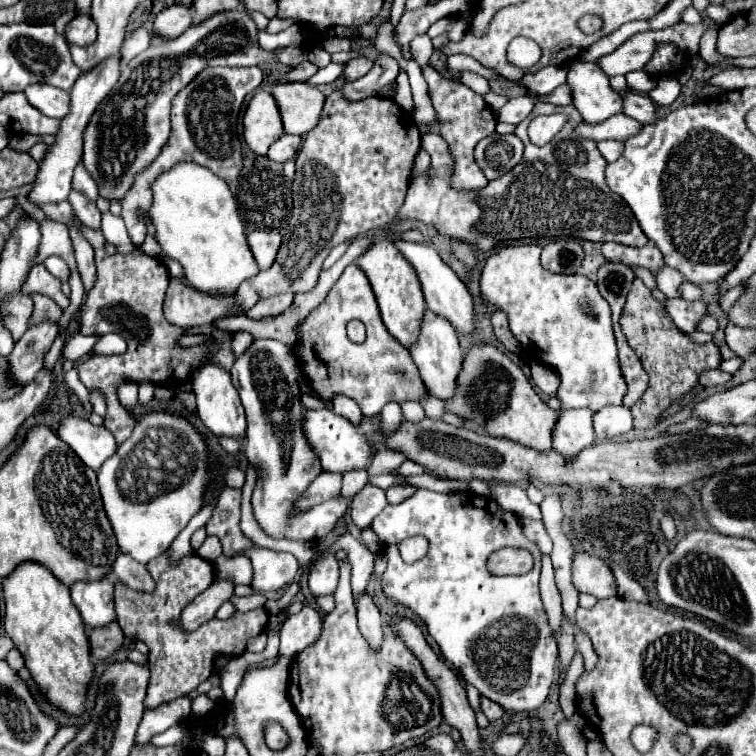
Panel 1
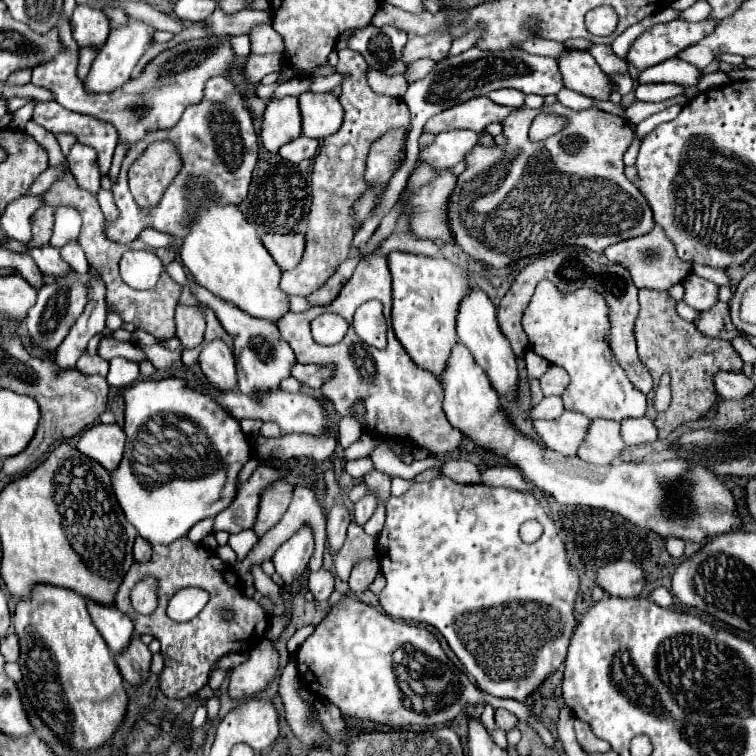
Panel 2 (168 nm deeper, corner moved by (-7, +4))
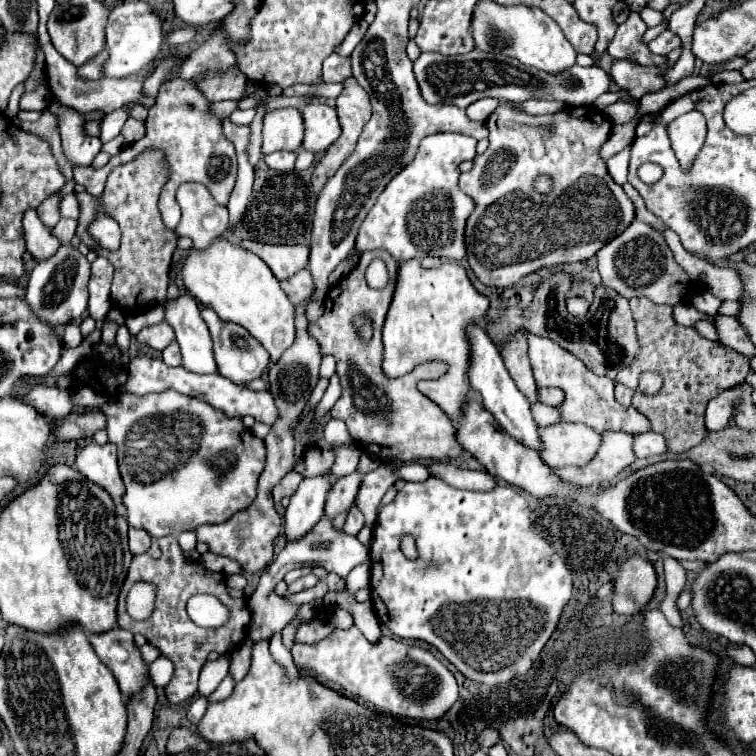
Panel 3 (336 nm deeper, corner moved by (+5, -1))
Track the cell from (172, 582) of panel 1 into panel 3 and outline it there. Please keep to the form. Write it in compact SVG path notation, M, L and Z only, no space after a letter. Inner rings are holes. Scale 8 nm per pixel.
M176 536L152 540L152 546L144 554L134 556L130 570L128 570L128 576L126 576L122 590L120 590L120 596L118 596L118 610L124 612L126 594L136 580L148 580L148 582L158 586L154 614L146 622L134 622L126 614L122 614L122 618L126 618L126 624L118 624L118 626L130 630L132 634L144 634L148 638L148 642L152 646L156 646L160 650L160 654L174 664L174 676L164 690L166 690L168 704L178 706L178 704L194 698L194 694L198 692L198 676L200 676L200 670L202 670L210 652L218 652L218 654L234 652L246 640L252 616L246 608L246 598L232 598L228 594L222 572L212 572L212 570L204 568L200 562L184 558ZM194 594L216 596L224 606L230 608L230 612L232 612L230 622L218 630L206 630L206 628L192 624L192 620L186 614L186 602Z

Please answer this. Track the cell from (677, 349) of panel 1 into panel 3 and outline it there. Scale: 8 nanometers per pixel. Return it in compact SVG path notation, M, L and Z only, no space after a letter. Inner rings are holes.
M632 298L630 308L636 320L640 352L626 370L618 372L618 380L636 390L638 376L644 370L658 372L664 378L662 390L654 396L646 396L636 390L632 406L650 420L654 432L664 436L668 452L684 452L700 444L700 440L704 438L706 404L720 392L730 390L746 380L750 372L748 358L730 348L724 348L722 354L720 344L702 338L694 328L676 324L672 318L672 306L660 306L650 302L648 298Z

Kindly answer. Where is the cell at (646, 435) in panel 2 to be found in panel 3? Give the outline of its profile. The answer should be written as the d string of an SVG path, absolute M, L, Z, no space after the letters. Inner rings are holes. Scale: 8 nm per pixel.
M644 432L644 434L632 436L632 438L634 438L634 442L632 442L632 450L634 450L636 458L648 458L648 456L666 452L664 436L656 434L656 432Z

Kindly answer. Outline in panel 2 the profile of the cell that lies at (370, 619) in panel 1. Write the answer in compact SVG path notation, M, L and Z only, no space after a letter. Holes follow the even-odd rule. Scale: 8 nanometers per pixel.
M366 557L360 559L358 563L354 563L352 573L350 573L350 589L356 593L362 593L368 589L368 585L374 581L376 573L378 573L378 561L376 557Z

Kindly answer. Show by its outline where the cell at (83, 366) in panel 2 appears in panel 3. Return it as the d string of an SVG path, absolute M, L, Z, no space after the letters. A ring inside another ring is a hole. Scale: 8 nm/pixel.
M67 324L63 337L63 346L65 348L73 348L81 344L83 337L80 328L74 324Z

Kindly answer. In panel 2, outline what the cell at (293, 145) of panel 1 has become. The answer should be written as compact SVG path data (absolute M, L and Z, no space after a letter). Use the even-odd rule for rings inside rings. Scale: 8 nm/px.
M298 137L290 143L286 143L284 147L280 147L280 157L292 163L300 163L302 159L312 159L318 153L320 141L316 139L308 139L308 137Z

